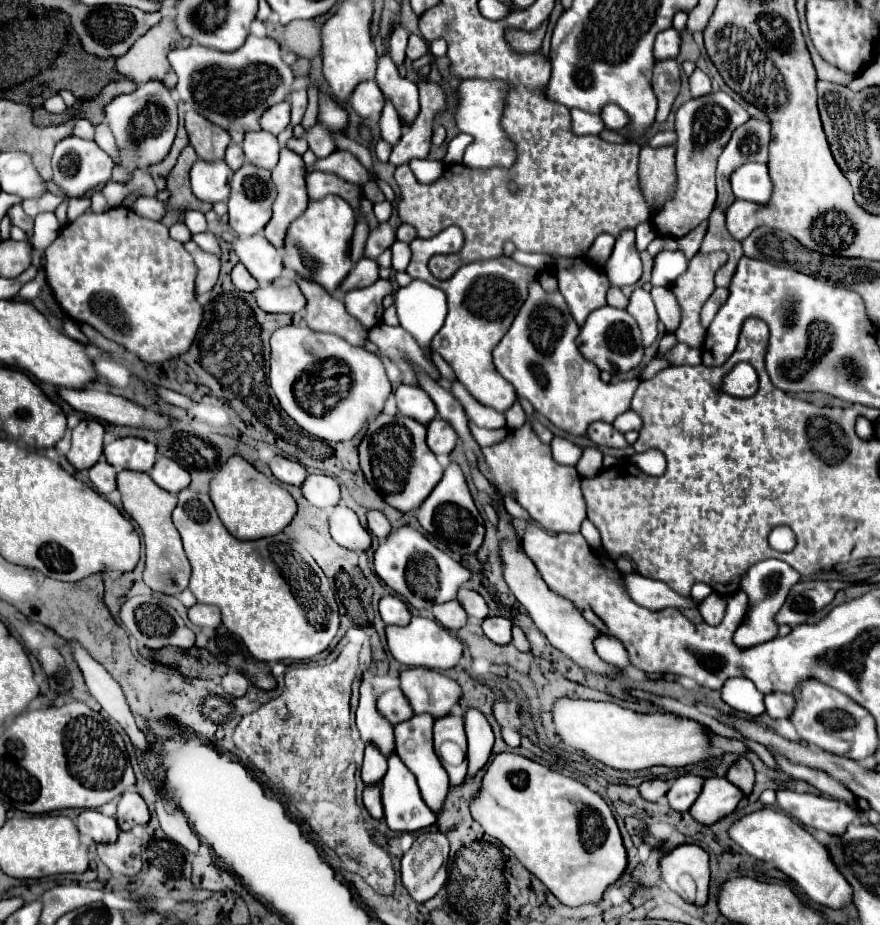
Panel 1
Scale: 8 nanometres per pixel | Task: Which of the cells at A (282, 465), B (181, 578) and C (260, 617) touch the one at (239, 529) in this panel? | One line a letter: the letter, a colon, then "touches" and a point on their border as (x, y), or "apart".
A: touches (278, 481)
B: apart
C: touches (227, 528)

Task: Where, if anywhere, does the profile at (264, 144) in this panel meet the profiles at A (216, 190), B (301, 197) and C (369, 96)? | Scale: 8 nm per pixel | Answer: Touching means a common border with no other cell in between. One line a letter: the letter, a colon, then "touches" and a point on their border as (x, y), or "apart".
A: apart
B: touches (277, 160)
C: apart

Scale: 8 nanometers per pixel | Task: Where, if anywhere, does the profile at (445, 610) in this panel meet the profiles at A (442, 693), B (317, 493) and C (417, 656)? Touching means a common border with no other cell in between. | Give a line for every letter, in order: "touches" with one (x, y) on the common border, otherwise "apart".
A: apart
B: apart
C: touches (442, 625)

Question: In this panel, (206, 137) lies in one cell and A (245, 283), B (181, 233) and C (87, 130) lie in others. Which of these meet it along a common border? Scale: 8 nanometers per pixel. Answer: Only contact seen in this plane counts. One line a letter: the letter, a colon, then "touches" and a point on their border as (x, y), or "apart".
A: apart
B: apart
C: apart

